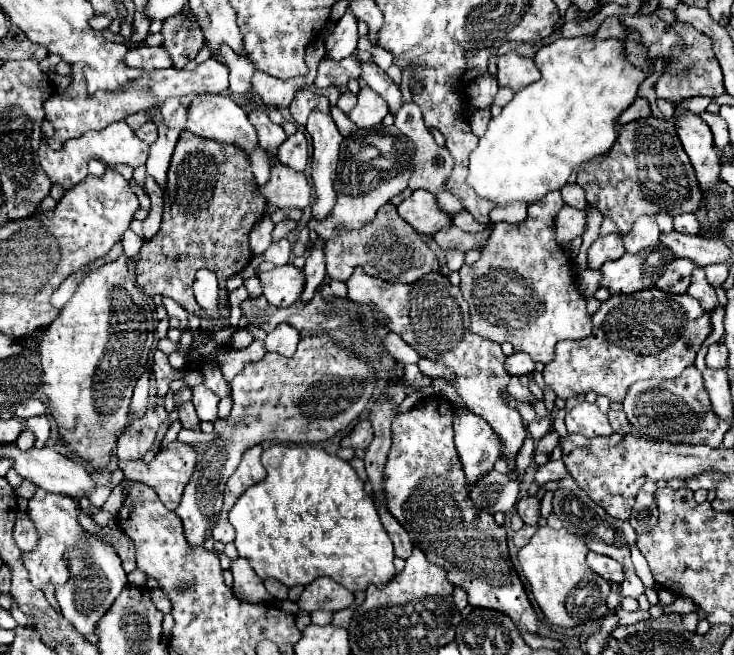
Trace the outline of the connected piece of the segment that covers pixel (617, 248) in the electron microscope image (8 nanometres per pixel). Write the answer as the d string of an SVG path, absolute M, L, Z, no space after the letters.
M609 233L609 235L601 235L597 241L593 241L593 245L589 247L589 267L591 269L601 269L601 265L605 261L611 259L619 259L625 253L623 247L623 239L619 233Z

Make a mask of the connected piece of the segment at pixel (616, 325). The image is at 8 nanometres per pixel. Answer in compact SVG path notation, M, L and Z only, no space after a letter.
M657 287L643 289L629 295L611 295L601 303L599 311L593 315L593 333L579 341L559 341L555 347L555 359L545 365L543 381L555 391L559 399L567 399L573 393L587 393L589 389L597 395L609 397L609 401L623 401L627 389L639 379L673 379L679 377L685 367L693 365L699 345L711 333L711 317L701 309L699 301L691 295L665 293Z

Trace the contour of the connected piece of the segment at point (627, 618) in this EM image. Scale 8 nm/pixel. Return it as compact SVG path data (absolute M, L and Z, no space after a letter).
M617 609L615 611L615 615L617 615L617 619L619 619L619 625L633 625L633 623L637 623L637 621L641 621L641 619L649 619L649 613L647 611L635 611L635 613L629 613L629 611L625 611L625 609Z

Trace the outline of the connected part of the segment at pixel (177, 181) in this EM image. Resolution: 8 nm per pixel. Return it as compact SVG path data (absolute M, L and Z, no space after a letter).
M183 131L171 157L167 189L163 193L163 223L159 233L141 247L135 269L137 283L145 295L171 297L189 313L201 317L201 307L193 297L193 281L199 269L209 269L219 281L219 305L223 313L217 325L207 325L207 329L201 331L217 333L229 329L225 279L249 265L249 231L261 219L267 205L251 173L251 165L243 165L243 157L239 157L231 145L219 145L217 141L207 141Z

